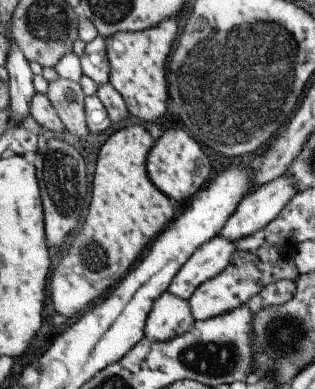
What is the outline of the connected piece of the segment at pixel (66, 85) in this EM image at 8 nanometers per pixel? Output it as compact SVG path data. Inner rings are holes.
M58 77L48 82L44 96L58 113L66 131L75 137L85 137L89 133L84 116L85 95L78 83Z

